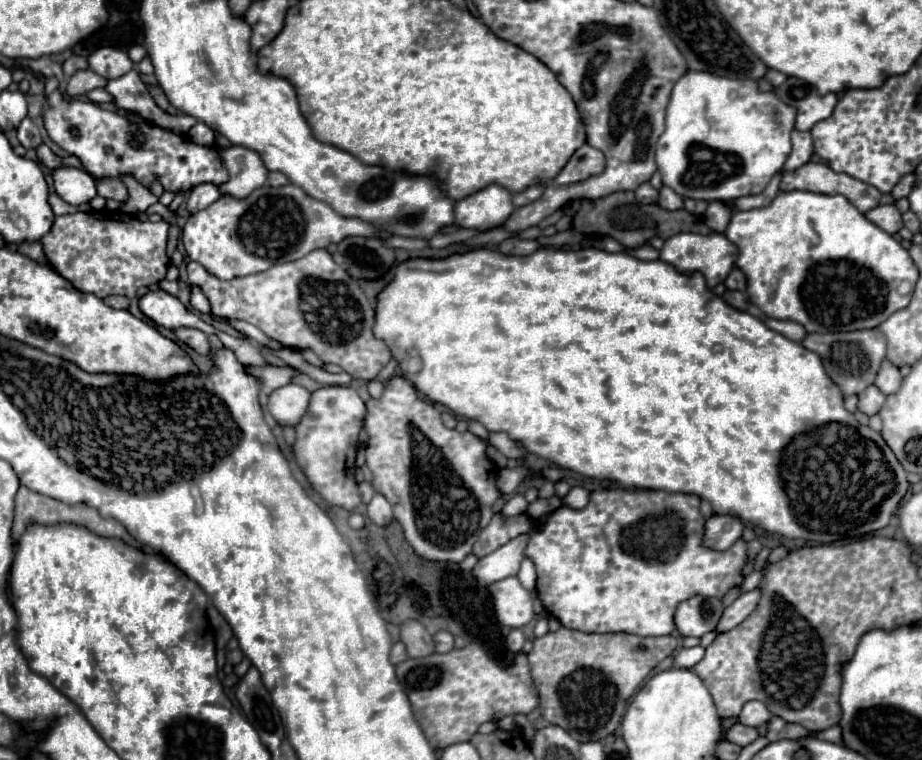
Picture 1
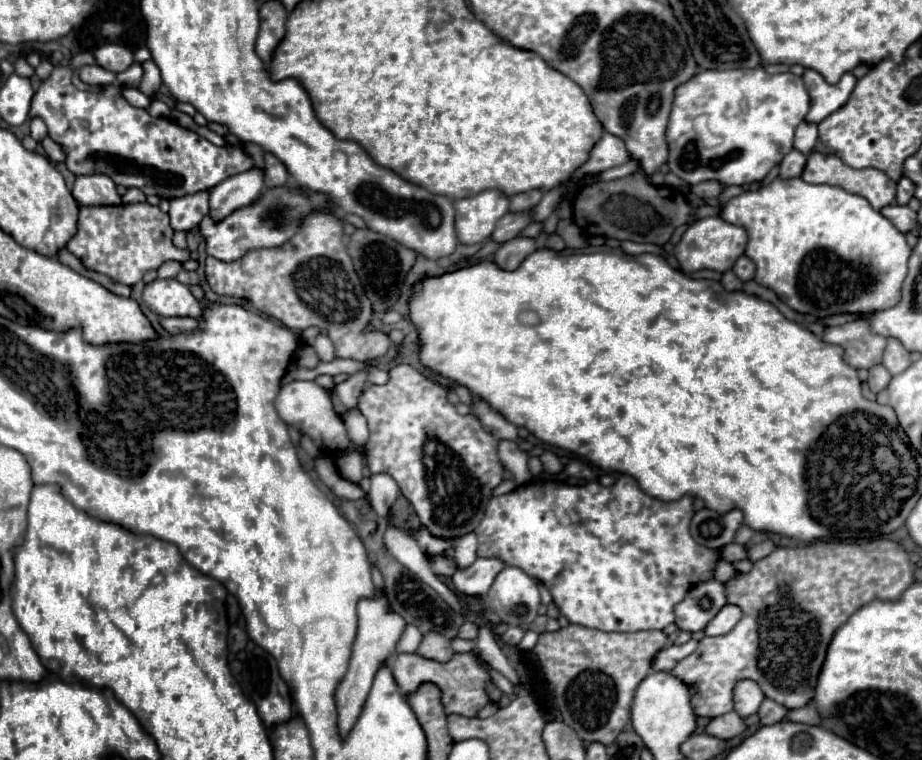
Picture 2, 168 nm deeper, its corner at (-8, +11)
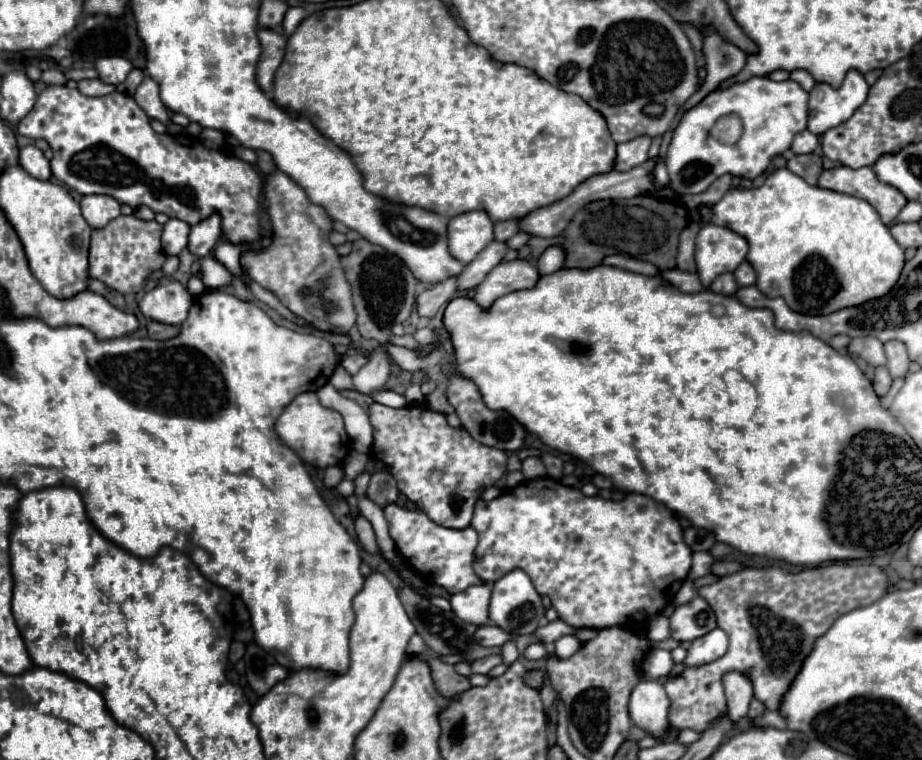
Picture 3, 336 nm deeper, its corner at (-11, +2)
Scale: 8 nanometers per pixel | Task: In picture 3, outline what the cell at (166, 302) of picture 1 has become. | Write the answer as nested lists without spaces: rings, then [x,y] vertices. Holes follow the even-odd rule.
[[[167,280],[167,282],[161,282],[159,286],[155,286],[153,290],[149,290],[141,298],[139,308],[145,318],[179,326],[187,318],[191,302],[193,302],[193,298],[187,292],[187,288],[183,288],[175,280]]]

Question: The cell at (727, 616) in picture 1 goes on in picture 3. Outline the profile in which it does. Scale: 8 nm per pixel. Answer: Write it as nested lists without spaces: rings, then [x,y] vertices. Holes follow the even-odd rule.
[[[715,628],[707,636],[701,636],[699,640],[693,640],[691,648],[687,650],[687,658],[681,664],[675,664],[669,678],[683,672],[683,668],[687,668],[687,666],[707,664],[707,662],[713,662],[713,660],[721,658],[727,652],[727,644],[729,644],[729,636],[721,628]]]

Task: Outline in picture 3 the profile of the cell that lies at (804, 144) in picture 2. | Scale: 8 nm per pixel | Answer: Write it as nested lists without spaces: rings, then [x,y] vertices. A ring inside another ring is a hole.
[[[803,130],[799,132],[799,136],[795,136],[793,144],[791,144],[791,150],[795,154],[811,154],[819,144],[819,138],[815,134],[811,134],[809,130]]]

